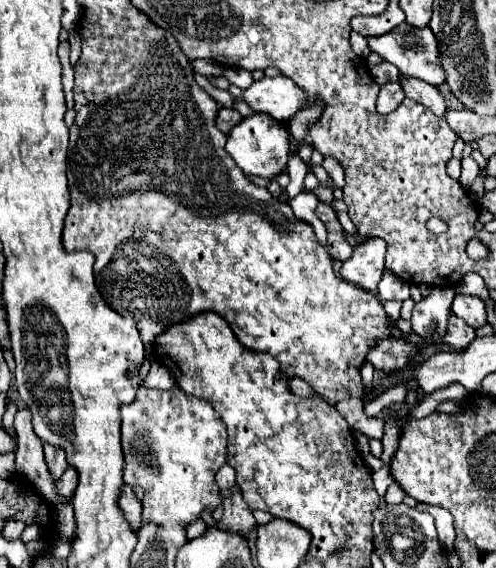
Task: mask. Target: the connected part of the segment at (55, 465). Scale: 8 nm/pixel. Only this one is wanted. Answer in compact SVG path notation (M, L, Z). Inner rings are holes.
M44 443L44 453L46 453L46 463L48 463L48 467L50 467L54 479L60 479L62 471L68 467L66 453L62 451L62 447L50 445L50 443Z

